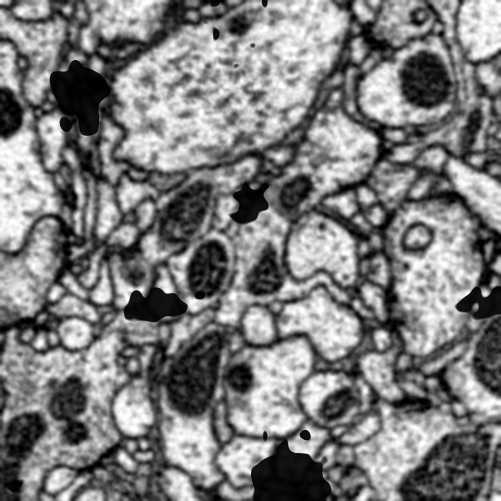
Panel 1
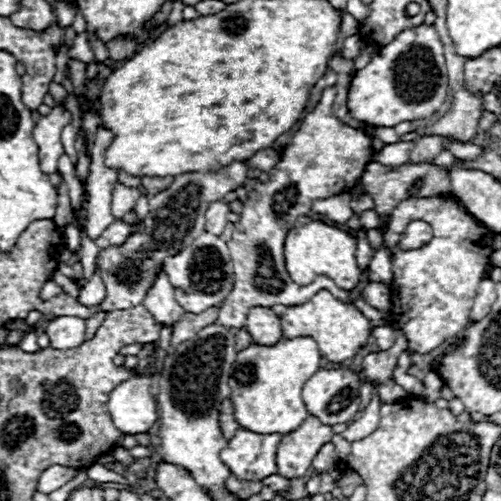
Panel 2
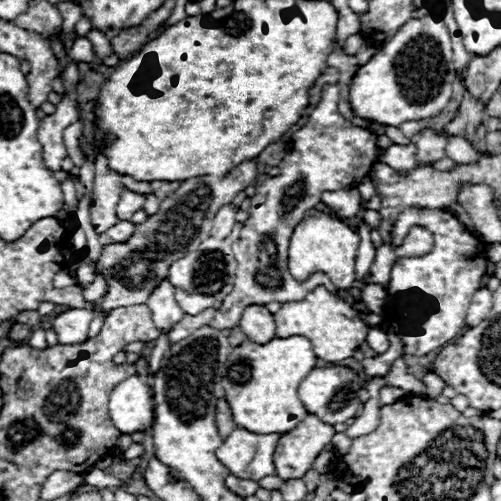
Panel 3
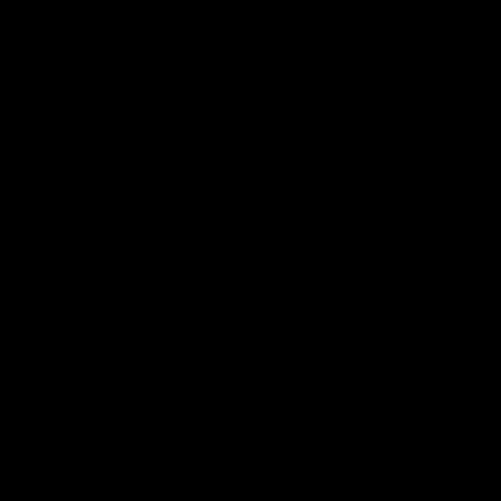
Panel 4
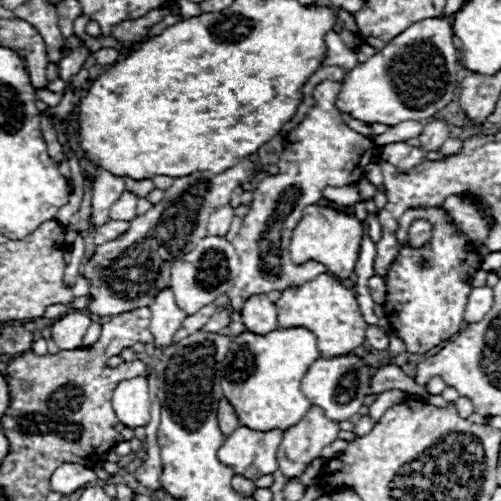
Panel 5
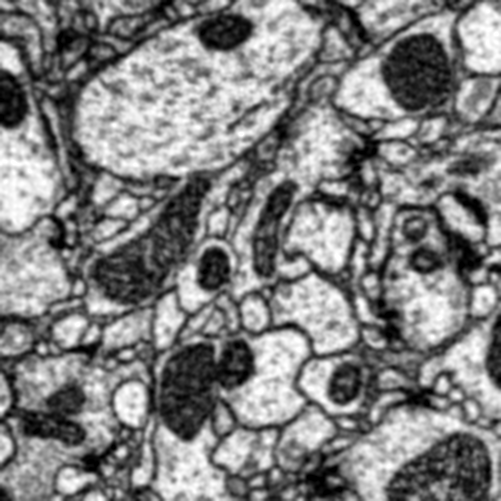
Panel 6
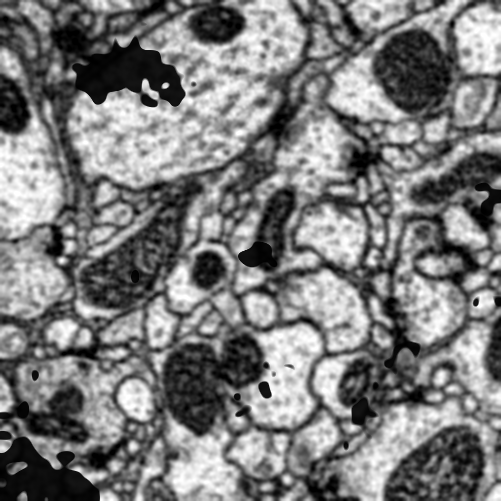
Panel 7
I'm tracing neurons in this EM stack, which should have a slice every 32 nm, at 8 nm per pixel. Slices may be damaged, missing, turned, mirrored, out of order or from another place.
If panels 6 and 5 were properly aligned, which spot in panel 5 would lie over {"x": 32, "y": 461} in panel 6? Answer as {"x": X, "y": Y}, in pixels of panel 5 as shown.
{"x": 29, "y": 460}

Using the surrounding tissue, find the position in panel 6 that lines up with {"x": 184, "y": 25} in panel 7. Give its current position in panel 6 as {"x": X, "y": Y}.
{"x": 185, "y": 34}

